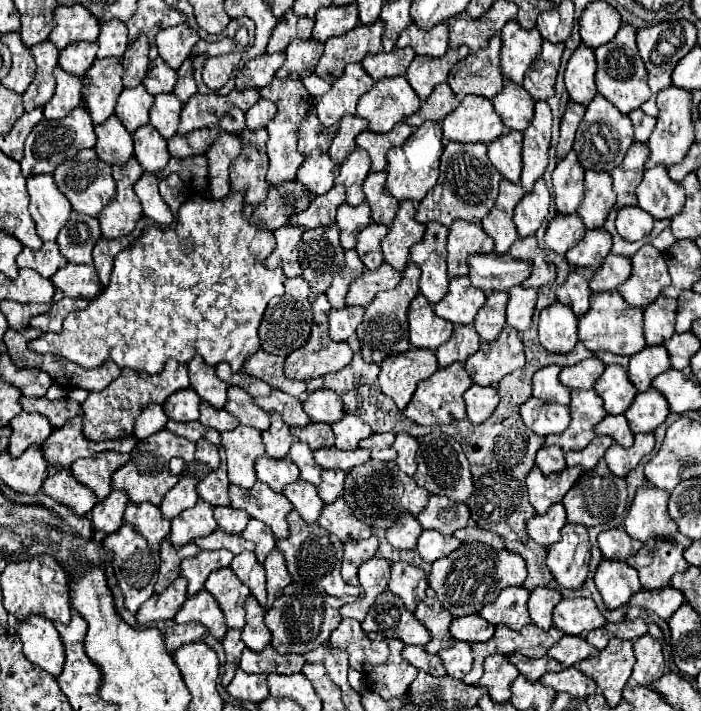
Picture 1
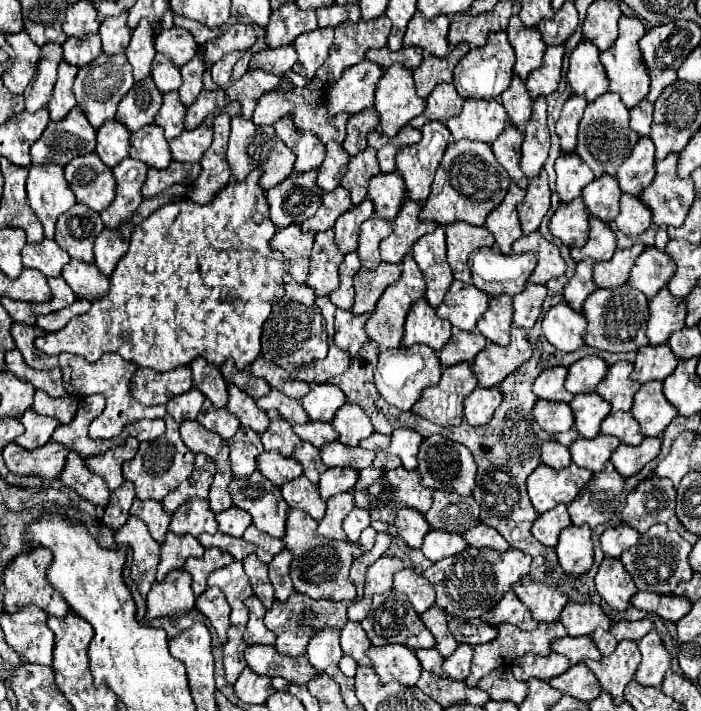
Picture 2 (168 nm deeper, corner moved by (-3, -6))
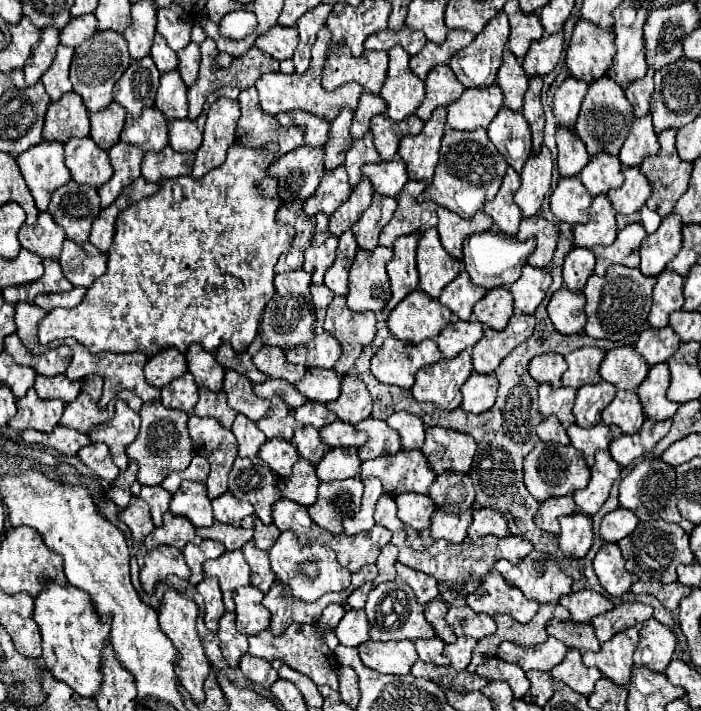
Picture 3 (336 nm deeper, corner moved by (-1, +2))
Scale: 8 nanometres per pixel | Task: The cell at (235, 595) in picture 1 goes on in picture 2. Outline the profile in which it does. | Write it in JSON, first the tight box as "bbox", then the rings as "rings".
{"bbox":[209,562,253,626],"rings":[[[233,562],[225,568],[217,568],[215,572],[211,572],[209,586],[217,586],[221,588],[221,592],[225,594],[229,606],[231,606],[231,622],[235,626],[245,626],[247,624],[247,606],[243,600],[247,600],[253,594],[253,588],[249,584],[247,574],[243,572],[241,562]]]}

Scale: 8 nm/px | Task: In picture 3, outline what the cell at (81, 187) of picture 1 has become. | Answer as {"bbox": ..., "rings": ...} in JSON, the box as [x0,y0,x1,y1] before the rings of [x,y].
{"bbox":[65,136,113,186],"rings":[[[89,136],[65,142],[65,164],[73,180],[79,184],[101,186],[113,176],[107,152],[97,148]]]}

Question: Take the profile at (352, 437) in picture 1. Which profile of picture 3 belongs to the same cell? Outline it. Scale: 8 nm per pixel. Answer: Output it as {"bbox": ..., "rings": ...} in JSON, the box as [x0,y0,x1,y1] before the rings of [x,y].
{"bbox":[327,374,373,424],"rings":[[[347,374],[343,378],[341,396],[333,404],[327,404],[327,408],[335,412],[339,420],[349,424],[357,424],[365,420],[371,412],[371,406],[373,406],[373,400],[367,386],[361,380],[357,380],[357,376],[353,374]]]}

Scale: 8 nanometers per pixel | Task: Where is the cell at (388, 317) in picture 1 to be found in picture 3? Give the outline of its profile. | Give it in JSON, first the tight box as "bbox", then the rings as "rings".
{"bbox":[385,232,419,312],"rings":[[[419,232],[417,234],[407,234],[395,240],[393,244],[393,258],[387,264],[391,288],[393,288],[393,298],[387,304],[385,312],[393,310],[407,294],[411,294],[417,284],[419,284],[419,274],[415,268],[415,250],[419,244]]]}

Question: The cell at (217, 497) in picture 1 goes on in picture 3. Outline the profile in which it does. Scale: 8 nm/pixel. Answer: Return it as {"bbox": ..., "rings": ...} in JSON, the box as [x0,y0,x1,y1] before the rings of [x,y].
{"bbox":[189,418,237,498],"rings":[[[189,418],[189,434],[195,446],[195,452],[205,456],[211,464],[207,478],[209,498],[217,498],[227,490],[227,474],[237,458],[237,438],[231,430],[217,424],[213,418]]]}

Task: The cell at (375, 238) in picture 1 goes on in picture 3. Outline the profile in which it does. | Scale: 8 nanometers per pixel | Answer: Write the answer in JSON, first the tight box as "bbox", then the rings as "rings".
{"bbox":[353,194,397,250],"rings":[[[381,194],[373,196],[371,206],[359,216],[357,224],[353,226],[353,234],[357,236],[359,248],[373,250],[373,246],[379,240],[383,226],[391,220],[395,208],[397,208],[395,198],[387,198],[387,196],[381,196]]]}

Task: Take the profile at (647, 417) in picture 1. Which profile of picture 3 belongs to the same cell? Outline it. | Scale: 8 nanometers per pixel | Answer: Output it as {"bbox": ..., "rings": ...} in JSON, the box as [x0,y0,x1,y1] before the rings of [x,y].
{"bbox":[637,364,679,420],"rings":[[[657,364],[657,366],[651,366],[649,376],[637,388],[639,400],[649,418],[667,420],[667,418],[673,418],[673,414],[677,412],[679,404],[667,400],[667,394],[665,394],[669,388],[669,380],[671,380],[669,364]]]}

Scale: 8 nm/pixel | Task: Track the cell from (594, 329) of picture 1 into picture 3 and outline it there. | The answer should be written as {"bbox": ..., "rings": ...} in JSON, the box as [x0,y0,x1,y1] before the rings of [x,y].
{"bbox":[583,264,655,342],"rings":[[[615,264],[607,268],[605,276],[593,274],[583,288],[583,294],[587,298],[585,332],[591,338],[607,338],[607,340],[619,342],[629,334],[645,330],[649,308],[651,308],[653,284],[655,284],[653,276],[643,276],[639,268],[629,268],[623,264]]]}

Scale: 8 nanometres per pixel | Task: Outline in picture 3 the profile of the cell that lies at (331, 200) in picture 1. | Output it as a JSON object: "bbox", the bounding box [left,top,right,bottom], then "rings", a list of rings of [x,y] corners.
{"bbox":[303,166,351,216],"rings":[[[345,166],[325,170],[321,176],[321,184],[317,186],[317,192],[313,192],[313,196],[309,196],[309,200],[305,200],[303,210],[309,216],[313,216],[317,212],[331,216],[339,204],[349,200],[349,196],[351,196],[351,186],[347,182]]]}

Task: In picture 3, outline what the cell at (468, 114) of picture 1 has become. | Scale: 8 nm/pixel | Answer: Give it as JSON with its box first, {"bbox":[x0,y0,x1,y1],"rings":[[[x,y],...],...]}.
{"bbox":[447,84,503,130],"rings":[[[497,84],[489,88],[467,88],[459,100],[447,106],[447,126],[453,130],[487,128],[503,106],[503,92]]]}

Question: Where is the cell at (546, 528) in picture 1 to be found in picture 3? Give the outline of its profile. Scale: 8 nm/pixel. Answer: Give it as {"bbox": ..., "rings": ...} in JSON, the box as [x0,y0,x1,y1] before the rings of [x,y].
{"bbox":[535,496,575,534],"rings":[[[565,496],[565,498],[549,498],[539,506],[539,512],[535,516],[535,524],[541,530],[559,534],[559,518],[561,516],[569,516],[575,512],[575,504],[573,504],[573,496]]]}

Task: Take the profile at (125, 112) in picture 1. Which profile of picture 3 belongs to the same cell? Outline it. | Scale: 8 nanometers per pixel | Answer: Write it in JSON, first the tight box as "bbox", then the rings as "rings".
{"bbox":[113,56,159,116],"rings":[[[151,56],[131,62],[131,66],[117,80],[113,96],[131,116],[139,116],[143,108],[155,104],[155,92],[159,86],[159,70]]]}

